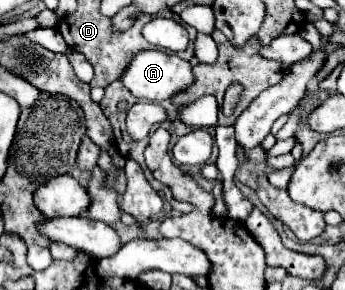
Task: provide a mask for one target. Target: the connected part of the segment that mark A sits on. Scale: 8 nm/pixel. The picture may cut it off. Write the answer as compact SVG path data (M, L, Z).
M142 50L132 56L130 64L122 70L120 82L138 98L148 102L162 102L176 94L178 90L184 90L188 84L192 84L192 68L186 60L178 58L176 54L166 54L160 50Z

